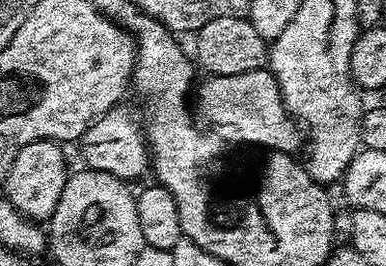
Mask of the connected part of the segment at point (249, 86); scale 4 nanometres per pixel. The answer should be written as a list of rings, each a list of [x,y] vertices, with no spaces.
[[[257,68],[248,70],[248,74],[207,75],[205,79],[196,88],[198,108],[204,119],[211,120],[222,128],[231,128],[244,143],[259,144],[259,149],[262,150],[294,154],[301,144],[303,147],[303,133],[284,106],[282,91],[273,72]]]

